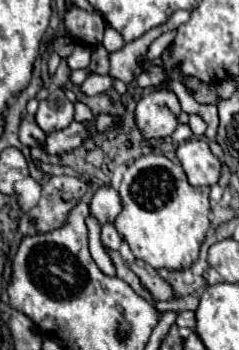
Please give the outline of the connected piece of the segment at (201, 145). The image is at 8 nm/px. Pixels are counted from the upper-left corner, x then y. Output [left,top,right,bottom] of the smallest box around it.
[176,139,222,187]

